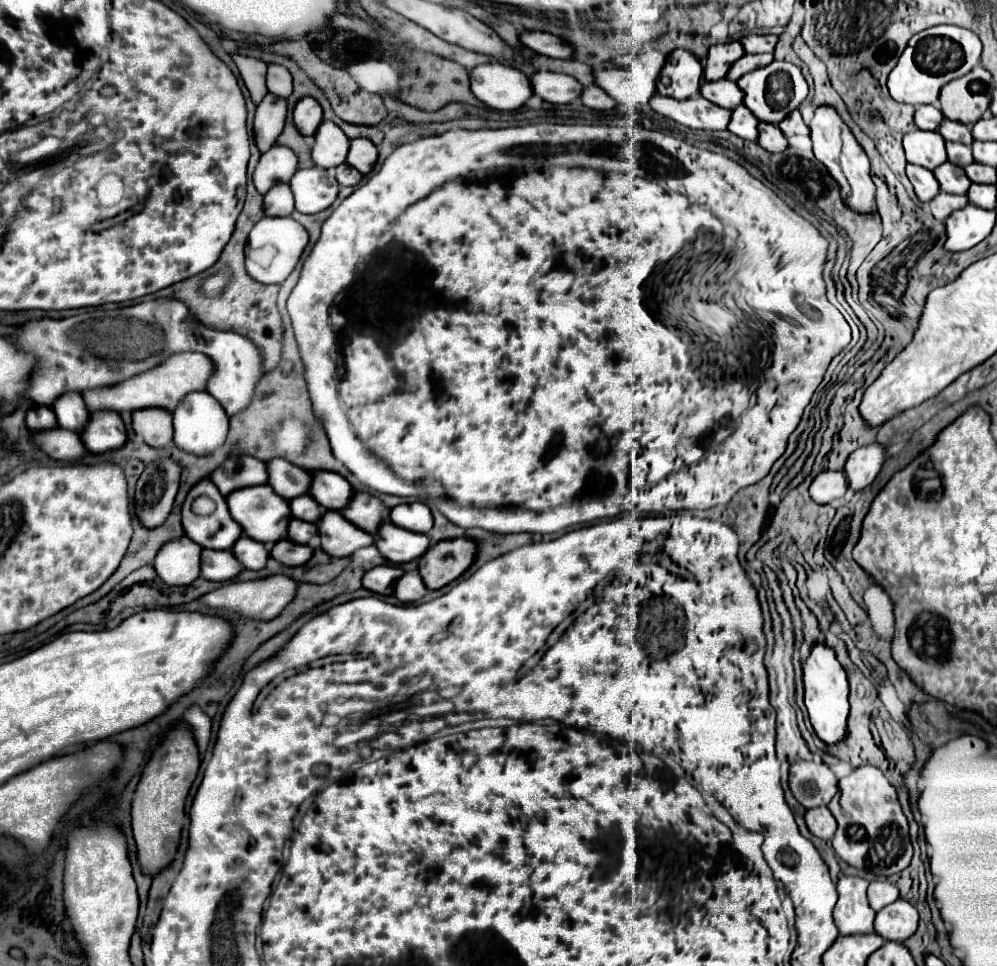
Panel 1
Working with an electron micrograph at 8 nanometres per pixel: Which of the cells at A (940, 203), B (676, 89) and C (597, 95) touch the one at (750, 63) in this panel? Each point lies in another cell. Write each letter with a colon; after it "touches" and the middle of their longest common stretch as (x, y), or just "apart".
A: apart
B: apart
C: apart

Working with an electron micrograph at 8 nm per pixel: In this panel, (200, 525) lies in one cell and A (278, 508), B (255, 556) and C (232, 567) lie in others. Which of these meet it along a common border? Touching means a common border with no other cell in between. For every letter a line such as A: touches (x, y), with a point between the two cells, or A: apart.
A: touches (232, 517)
B: touches (235, 541)
C: touches (216, 549)

